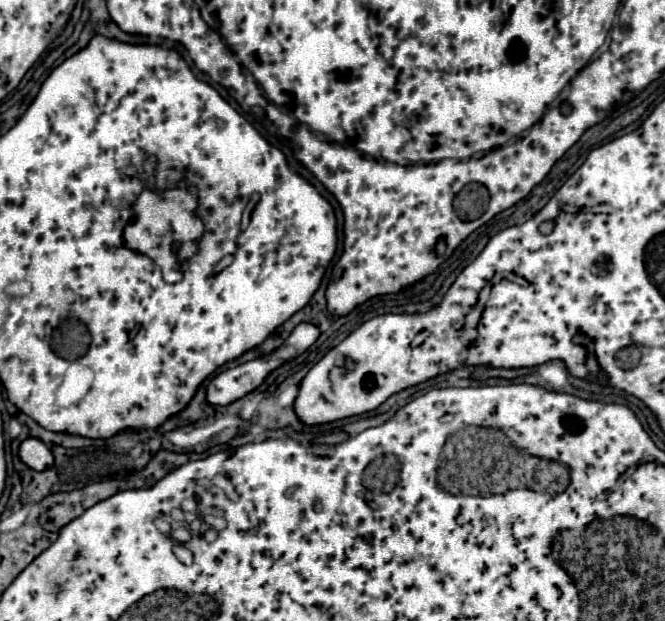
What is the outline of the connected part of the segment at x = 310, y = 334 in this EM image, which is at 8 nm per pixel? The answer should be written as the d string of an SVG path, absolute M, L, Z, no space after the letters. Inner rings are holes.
M302 322L302 324L298 324L298 326L292 330L292 334L286 338L286 344L288 344L288 346L294 346L298 352L306 352L306 350L316 342L318 336L320 336L320 330L318 330L316 326L310 326L310 324L304 326L304 322Z

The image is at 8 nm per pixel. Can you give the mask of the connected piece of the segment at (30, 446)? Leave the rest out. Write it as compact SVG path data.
M26 438L20 444L20 458L32 470L48 470L54 464L54 456L48 444L38 438Z

